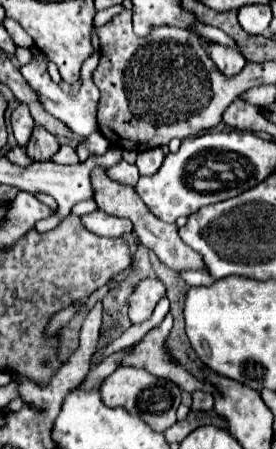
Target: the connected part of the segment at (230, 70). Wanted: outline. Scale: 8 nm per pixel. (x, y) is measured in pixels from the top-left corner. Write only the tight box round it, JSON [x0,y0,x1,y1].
[206,44,246,76]

